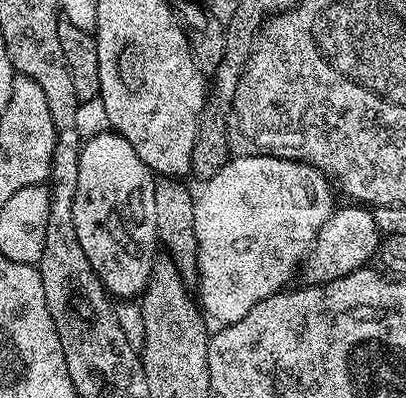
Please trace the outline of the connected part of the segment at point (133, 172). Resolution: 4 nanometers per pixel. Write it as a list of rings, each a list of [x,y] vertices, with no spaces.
[[[108,129],[88,138],[79,149],[79,168],[77,169],[77,193],[73,201],[73,225],[77,229],[77,241],[81,241],[81,249],[85,249],[85,257],[89,257],[89,265],[93,265],[93,269],[97,273],[97,277],[103,282],[103,286],[107,288],[112,296],[118,297],[120,300],[127,301],[132,297],[142,296],[143,290],[147,288],[149,281],[149,273],[157,258],[157,248],[160,246],[159,234],[157,233],[157,205],[153,205],[153,193],[155,192],[156,176],[145,165],[145,161],[141,161],[141,157],[137,157],[137,149],[133,149],[133,145],[129,145],[129,141],[125,141],[125,137],[116,135],[114,131]]]

